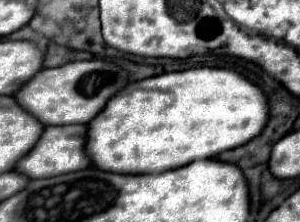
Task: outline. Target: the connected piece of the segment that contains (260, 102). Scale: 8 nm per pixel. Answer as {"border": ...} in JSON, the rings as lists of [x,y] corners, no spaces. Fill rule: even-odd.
{"border":[[[189,68],[183,72],[165,72],[145,80],[131,82],[107,100],[107,106],[87,124],[85,154],[93,168],[119,174],[155,174],[187,166],[201,158],[213,158],[225,150],[243,146],[265,128],[269,106],[265,94],[229,68]]]}

